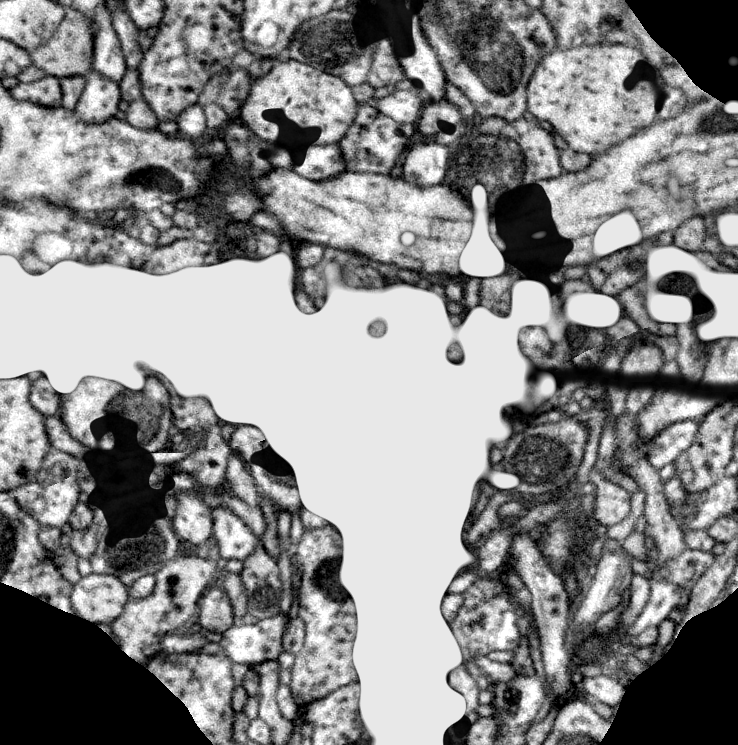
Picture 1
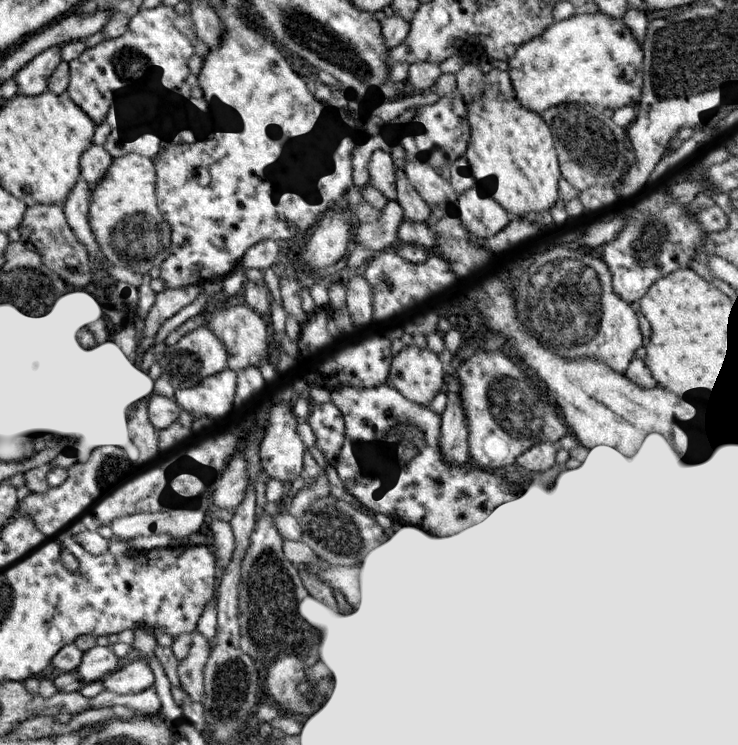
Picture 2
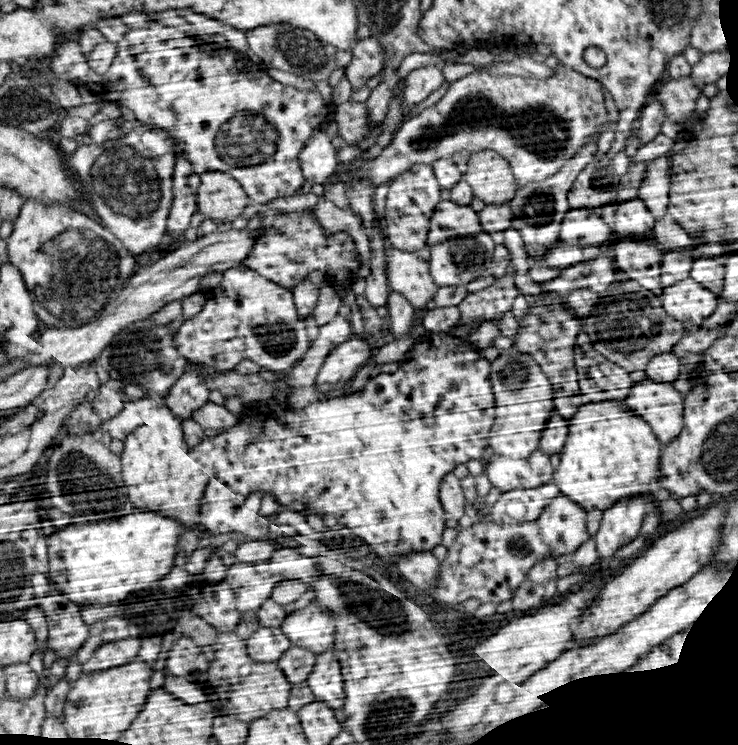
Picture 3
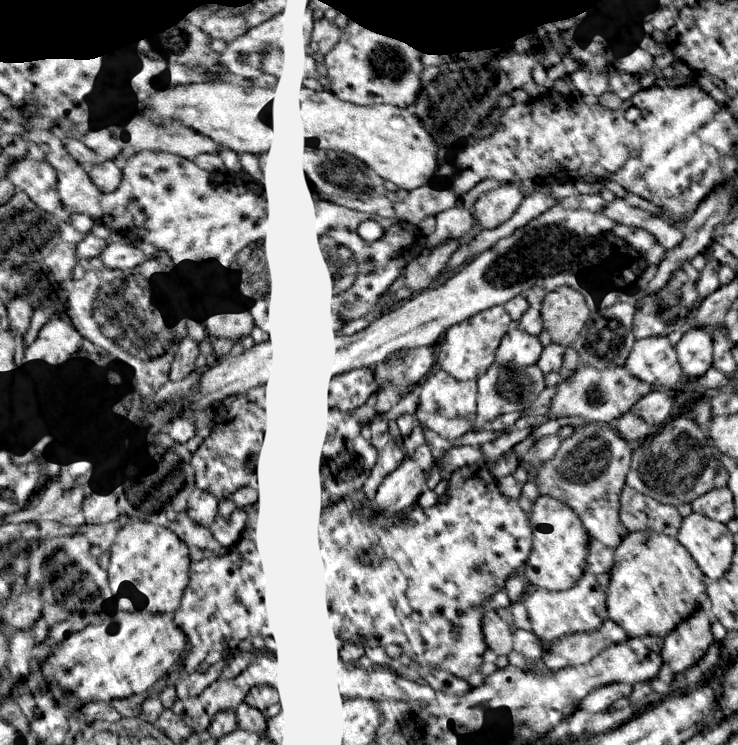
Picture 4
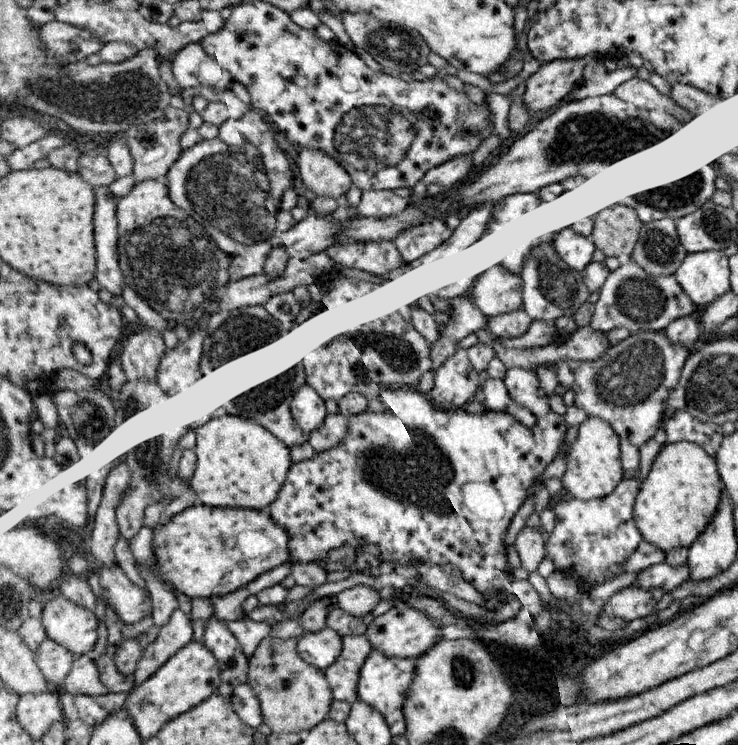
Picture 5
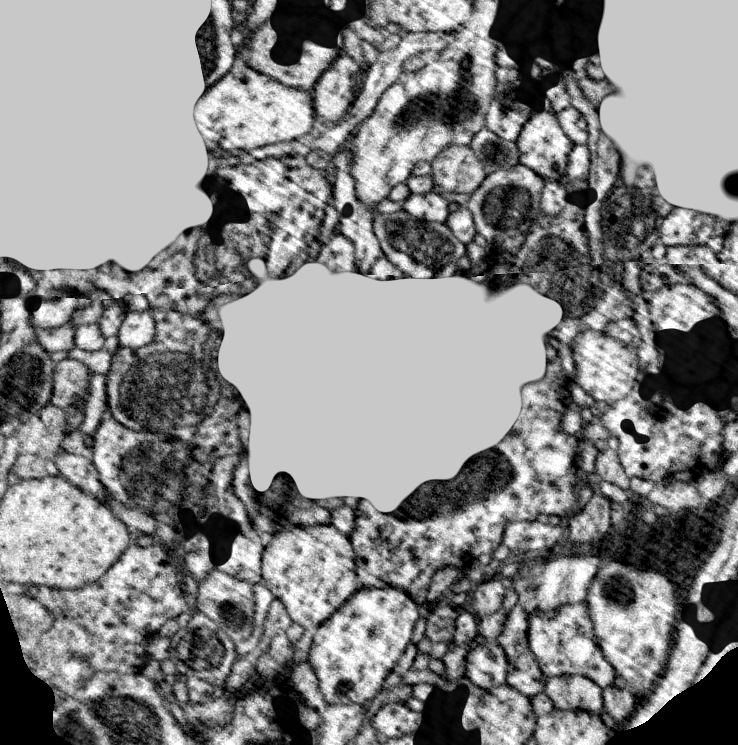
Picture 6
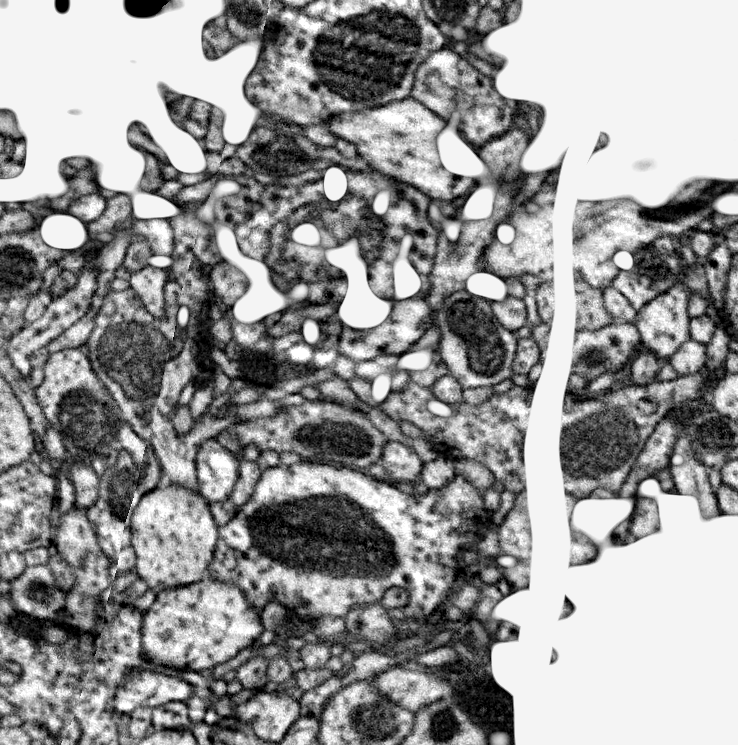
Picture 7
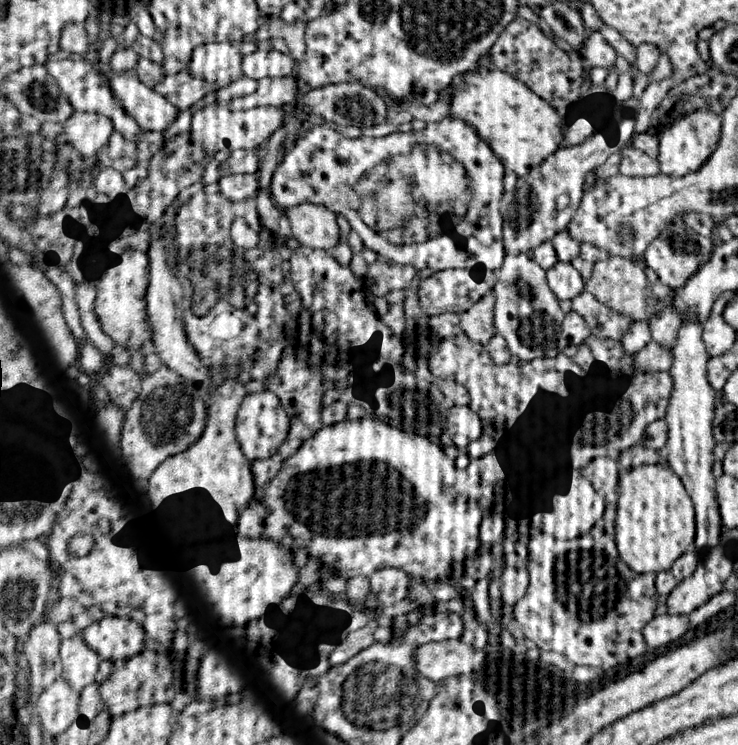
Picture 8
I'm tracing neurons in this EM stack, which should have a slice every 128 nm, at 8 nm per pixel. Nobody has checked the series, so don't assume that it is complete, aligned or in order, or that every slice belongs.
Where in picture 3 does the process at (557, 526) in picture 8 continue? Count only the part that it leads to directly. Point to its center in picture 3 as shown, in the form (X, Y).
(525, 399)

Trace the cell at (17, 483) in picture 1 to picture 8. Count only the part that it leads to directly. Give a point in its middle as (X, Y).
(655, 522)

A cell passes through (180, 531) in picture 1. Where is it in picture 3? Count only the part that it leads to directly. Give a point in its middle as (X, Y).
(598, 275)

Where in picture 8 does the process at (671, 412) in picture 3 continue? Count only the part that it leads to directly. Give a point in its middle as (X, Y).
(737, 498)

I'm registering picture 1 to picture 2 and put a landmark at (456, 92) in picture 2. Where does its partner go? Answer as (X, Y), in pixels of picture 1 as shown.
(232, 113)

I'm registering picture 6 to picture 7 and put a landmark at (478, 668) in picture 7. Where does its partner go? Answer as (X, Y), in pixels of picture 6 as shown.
(623, 516)

